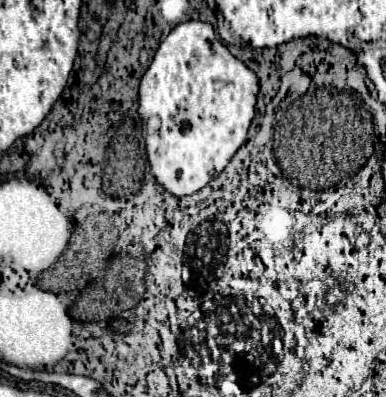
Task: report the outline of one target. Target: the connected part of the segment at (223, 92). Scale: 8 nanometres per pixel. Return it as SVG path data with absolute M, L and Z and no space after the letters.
M198 20L178 24L158 46L138 88L140 112L144 112L144 116L156 116L160 122L150 136L144 136L146 160L150 162L150 174L156 178L158 186L168 194L182 198L202 190L214 176L218 176L246 140L248 126L254 118L256 94L256 74L228 52L228 48L218 40L212 24Z

